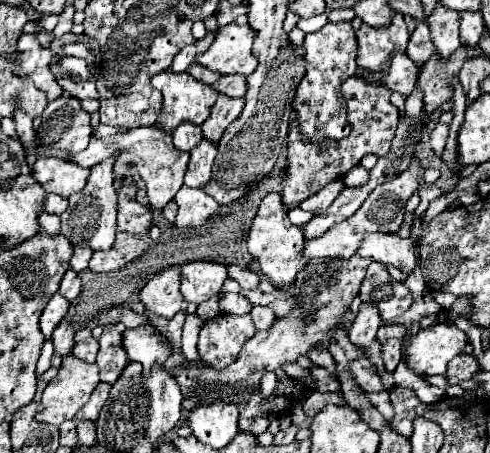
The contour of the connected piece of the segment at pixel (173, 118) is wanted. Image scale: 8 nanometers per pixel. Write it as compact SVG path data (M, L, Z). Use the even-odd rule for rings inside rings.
M162 71L152 79L152 85L164 95L164 107L156 127L166 131L174 131L182 121L202 125L218 97L214 87L196 81L190 73Z

